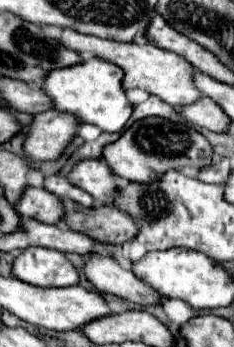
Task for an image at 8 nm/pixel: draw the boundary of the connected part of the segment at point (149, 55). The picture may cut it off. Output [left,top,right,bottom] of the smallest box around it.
[60,29,204,107]

